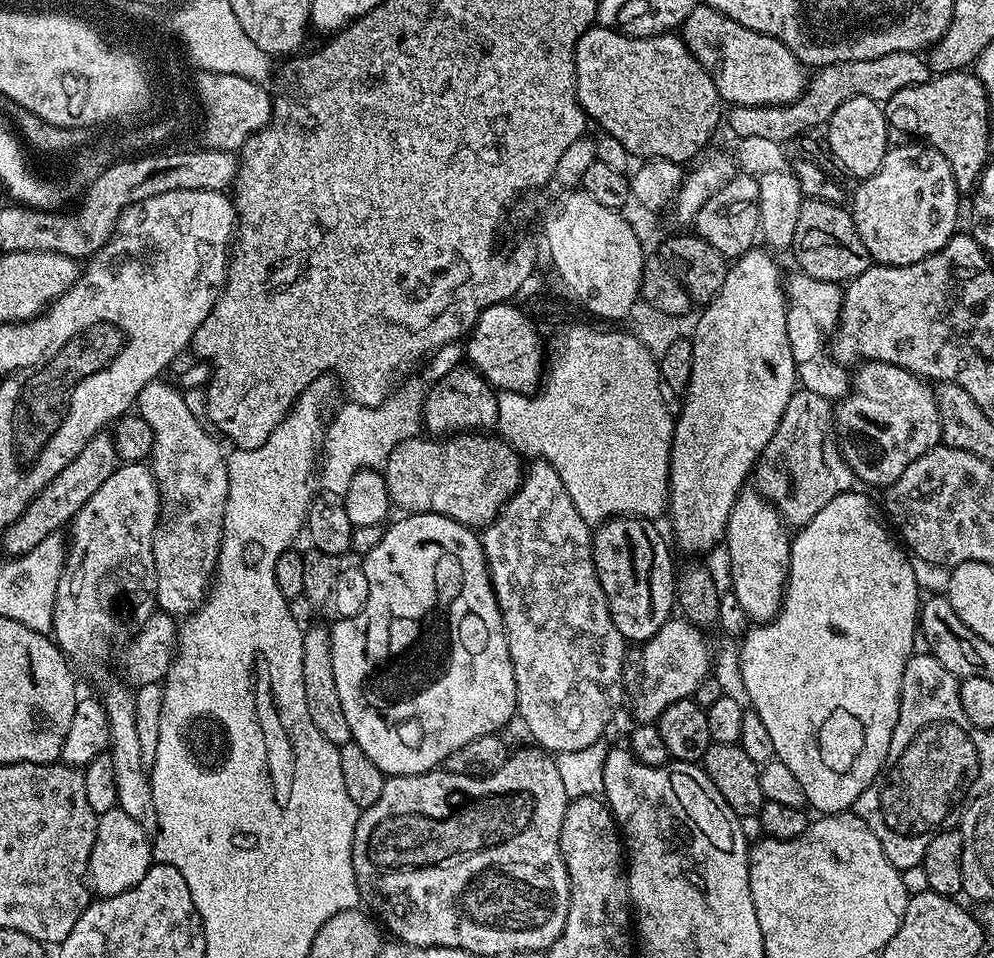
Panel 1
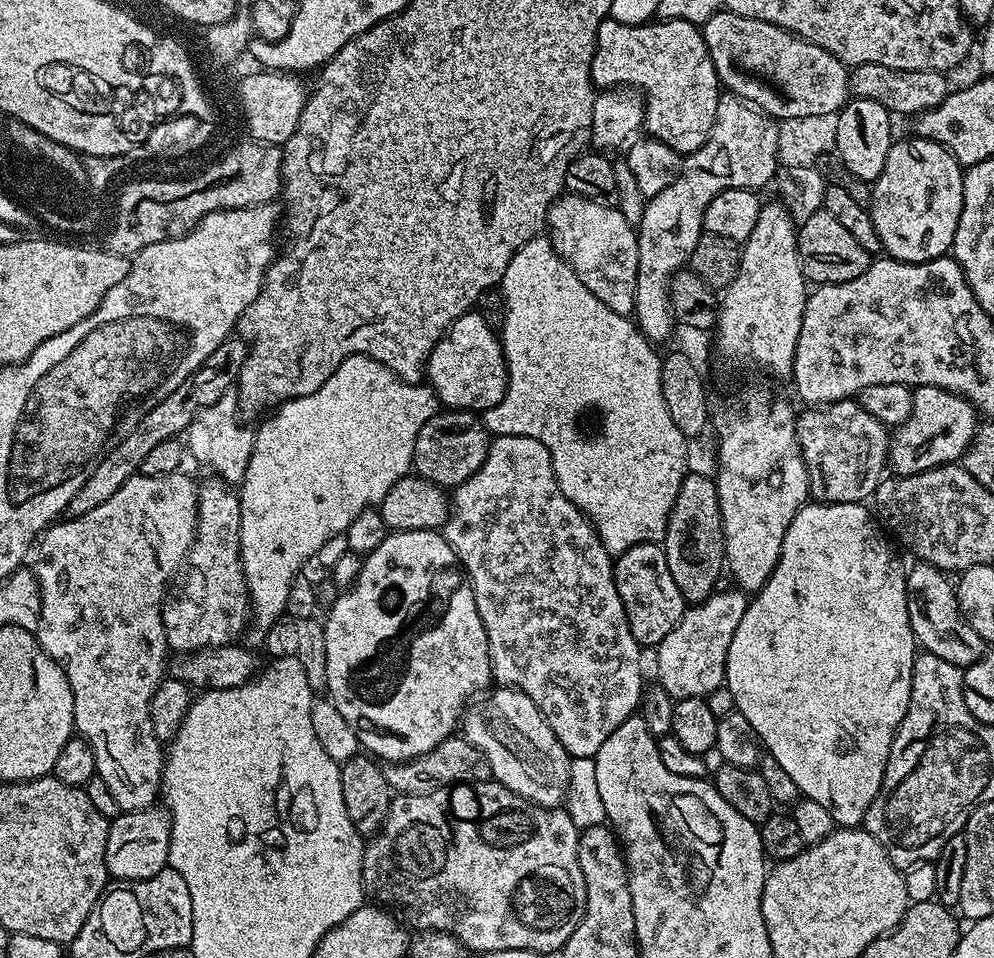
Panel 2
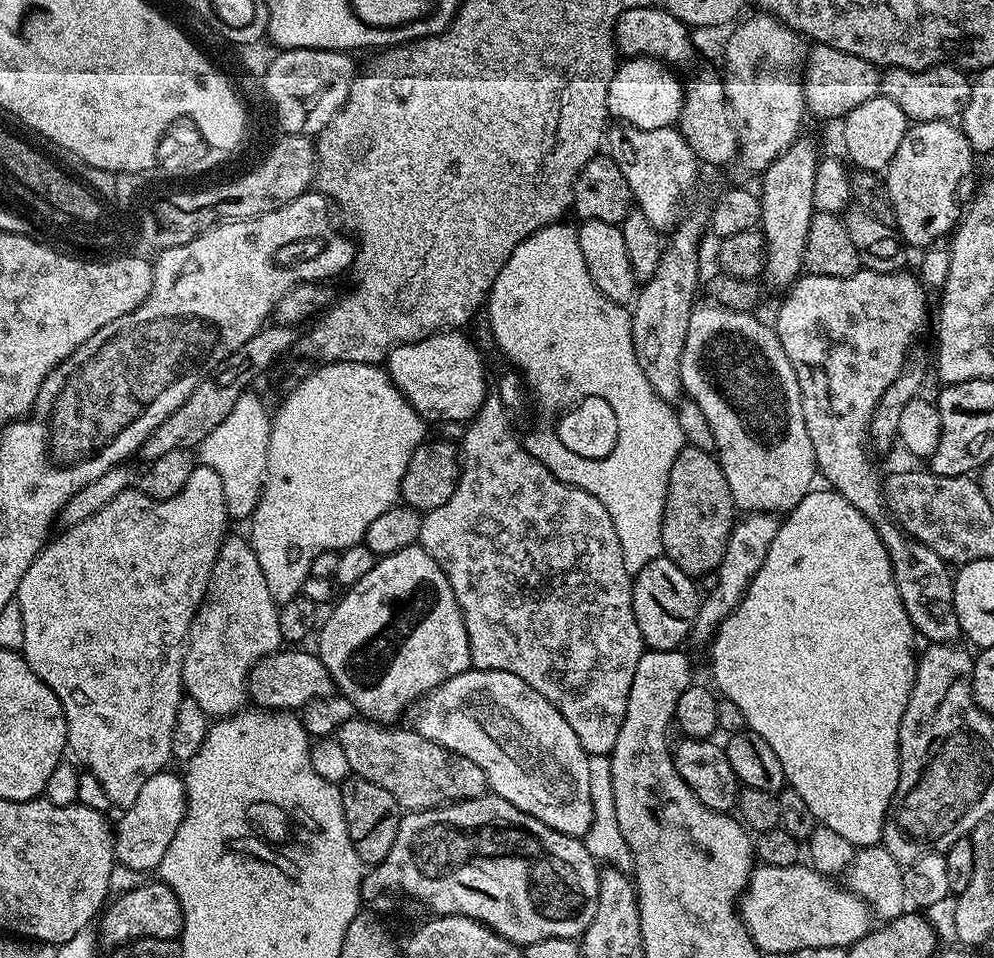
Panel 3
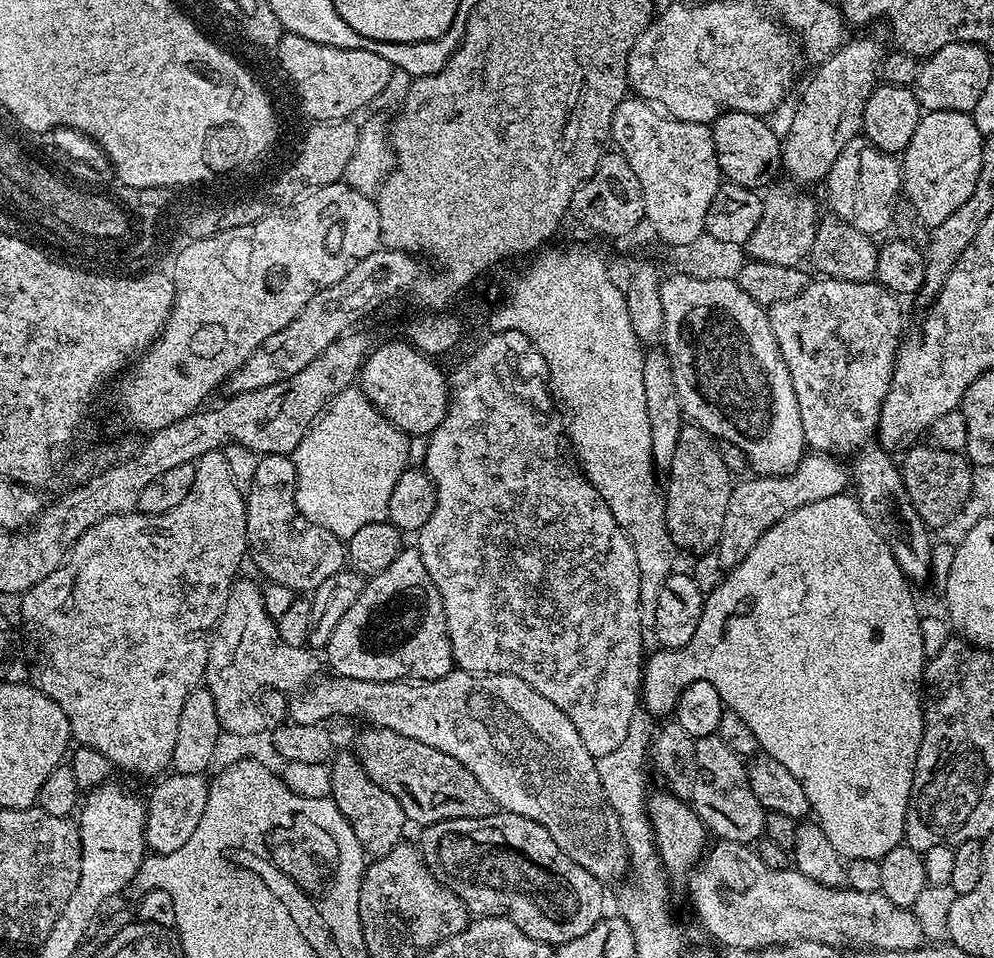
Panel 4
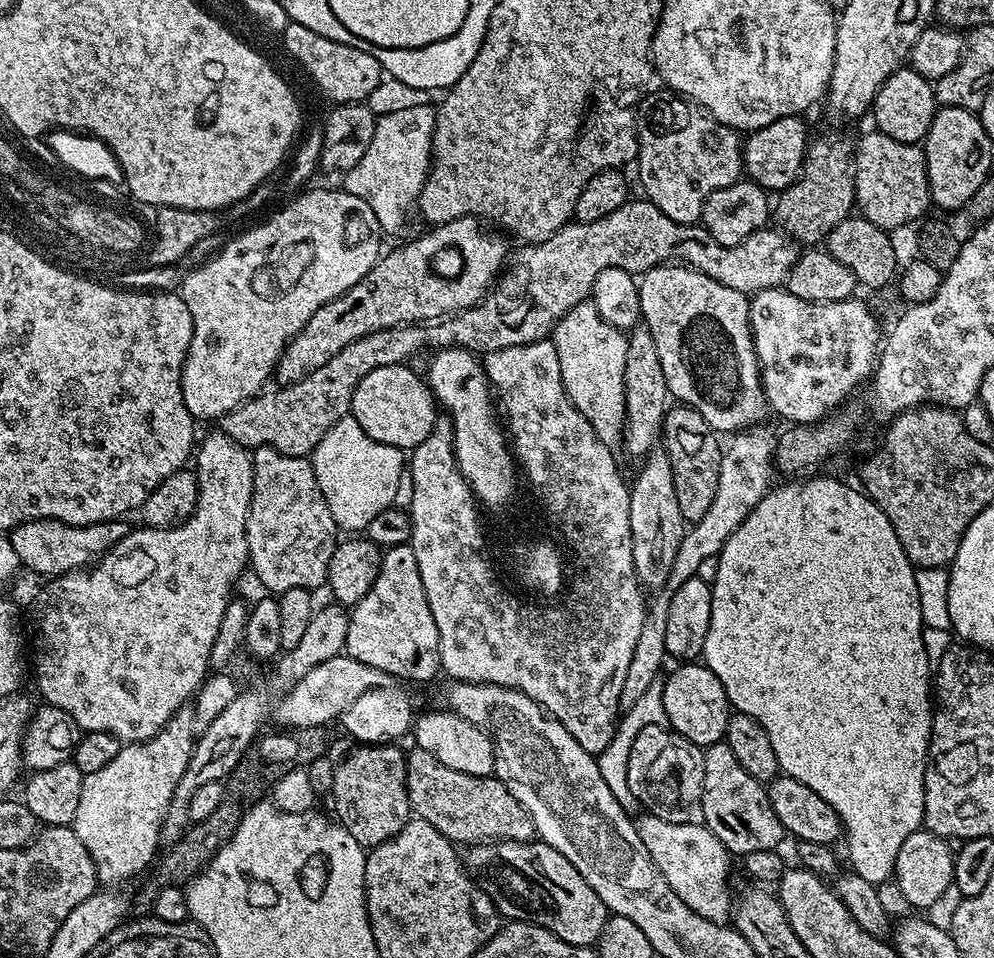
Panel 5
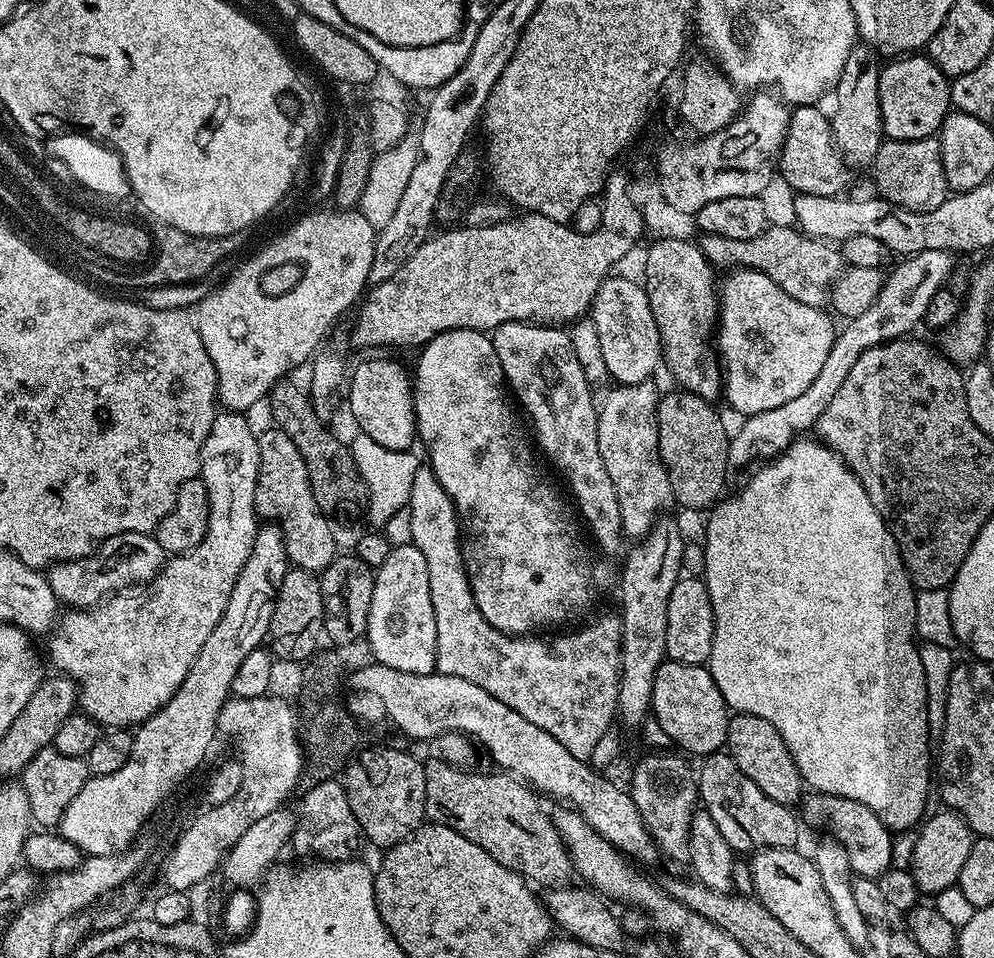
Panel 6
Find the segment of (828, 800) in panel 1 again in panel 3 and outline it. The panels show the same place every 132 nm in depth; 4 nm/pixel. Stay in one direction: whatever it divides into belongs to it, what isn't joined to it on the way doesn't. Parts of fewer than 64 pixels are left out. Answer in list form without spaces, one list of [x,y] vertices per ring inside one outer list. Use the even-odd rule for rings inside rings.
[[[814,490],[798,502],[798,506],[783,517],[774,542],[766,554],[766,562],[754,574],[742,602],[738,605],[716,631],[710,641],[712,647],[712,676],[716,679],[715,687],[725,700],[735,702],[742,710],[745,725],[751,731],[770,742],[770,750],[778,754],[782,762],[785,781],[802,794],[810,814],[814,814],[817,825],[842,834],[857,850],[875,848],[883,841],[884,823],[888,820],[888,807],[892,804],[898,790],[900,773],[900,727],[902,714],[910,702],[910,694],[916,677],[917,653],[912,653],[914,629],[906,614],[906,606],[900,601],[898,586],[892,577],[892,563],[888,557],[882,538],[876,533],[876,527],[861,514],[856,507],[835,490],[819,492]]]

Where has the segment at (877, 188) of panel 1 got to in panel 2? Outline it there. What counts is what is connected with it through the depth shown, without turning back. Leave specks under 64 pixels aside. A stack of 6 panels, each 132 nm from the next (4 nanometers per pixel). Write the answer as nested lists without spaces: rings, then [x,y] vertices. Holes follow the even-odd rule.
[[[923,138],[911,139],[897,139],[886,154],[886,166],[882,166],[882,174],[878,174],[871,185],[870,211],[874,230],[878,230],[881,249],[891,259],[901,260],[903,264],[921,264],[945,255],[951,249],[954,234],[958,230],[958,218],[962,214],[964,172],[961,164],[938,142]]]

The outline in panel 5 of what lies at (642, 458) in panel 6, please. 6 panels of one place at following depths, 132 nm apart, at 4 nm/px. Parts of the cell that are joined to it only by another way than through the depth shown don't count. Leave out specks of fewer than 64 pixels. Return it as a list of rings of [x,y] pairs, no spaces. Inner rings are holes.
[[[636,326],[627,333],[628,349],[626,350],[626,435],[628,434],[628,452],[632,456],[644,458],[657,447],[658,441],[662,436],[662,425],[664,423],[664,414],[670,407],[670,393],[666,386],[666,374],[662,374],[662,362],[658,362],[658,346],[654,346],[654,338],[650,334],[647,326]]]

